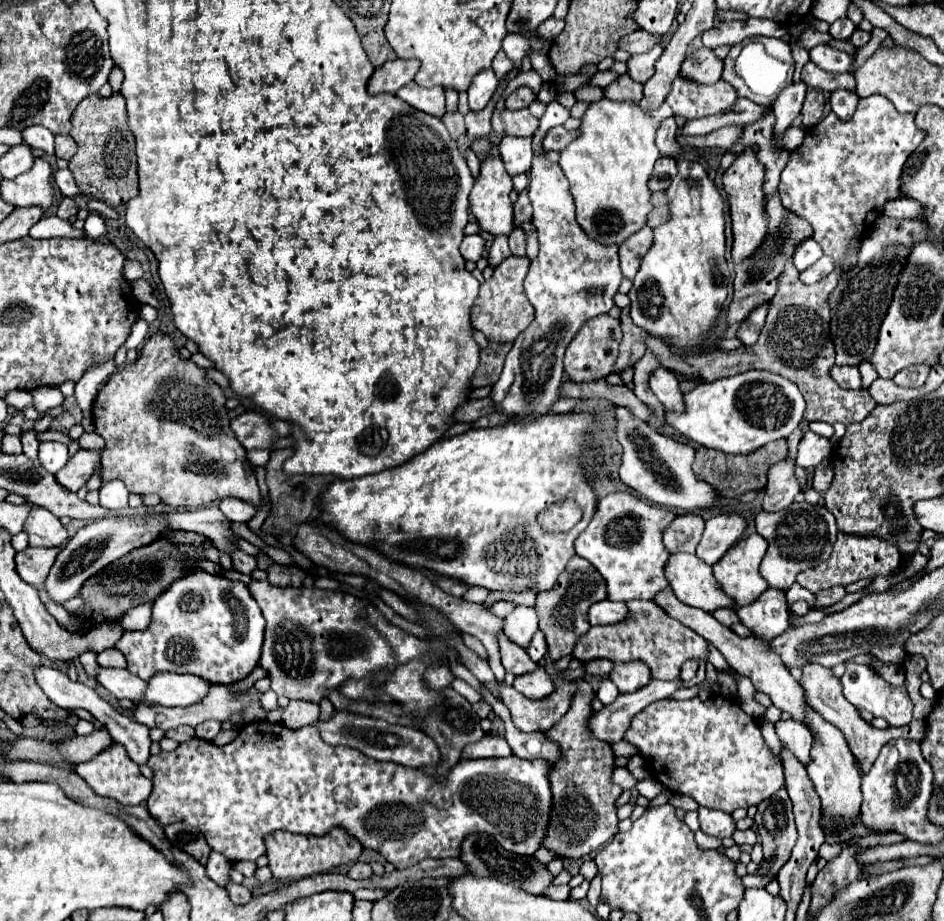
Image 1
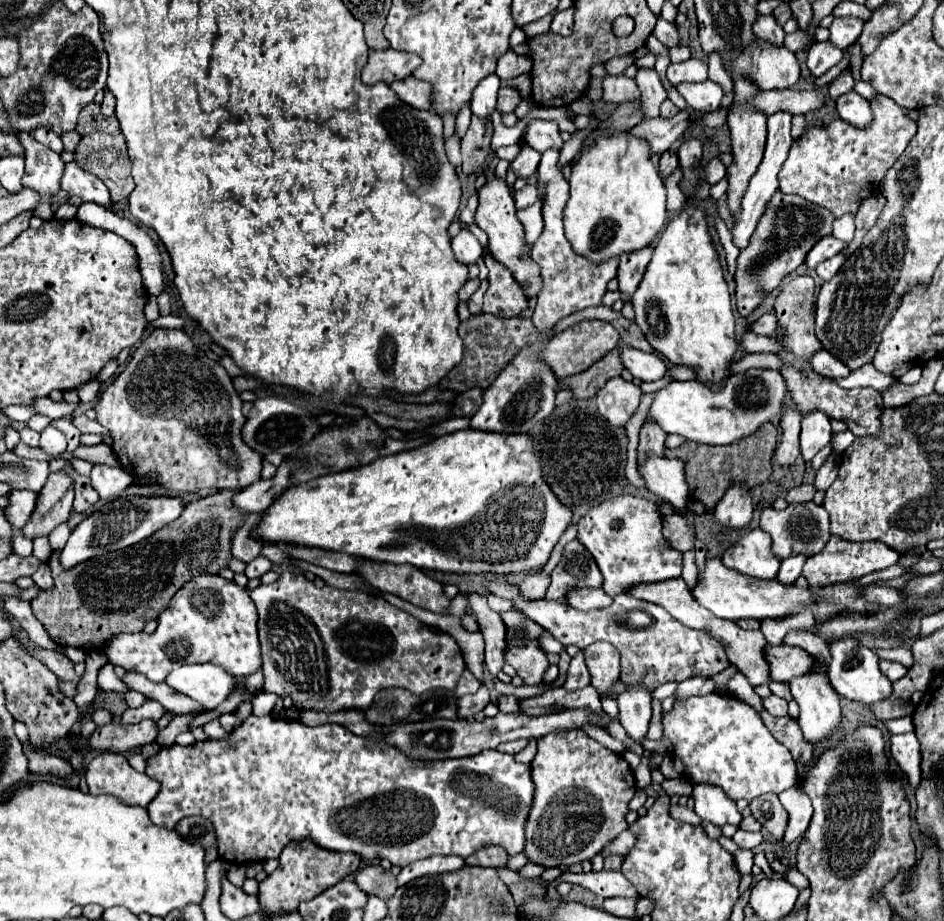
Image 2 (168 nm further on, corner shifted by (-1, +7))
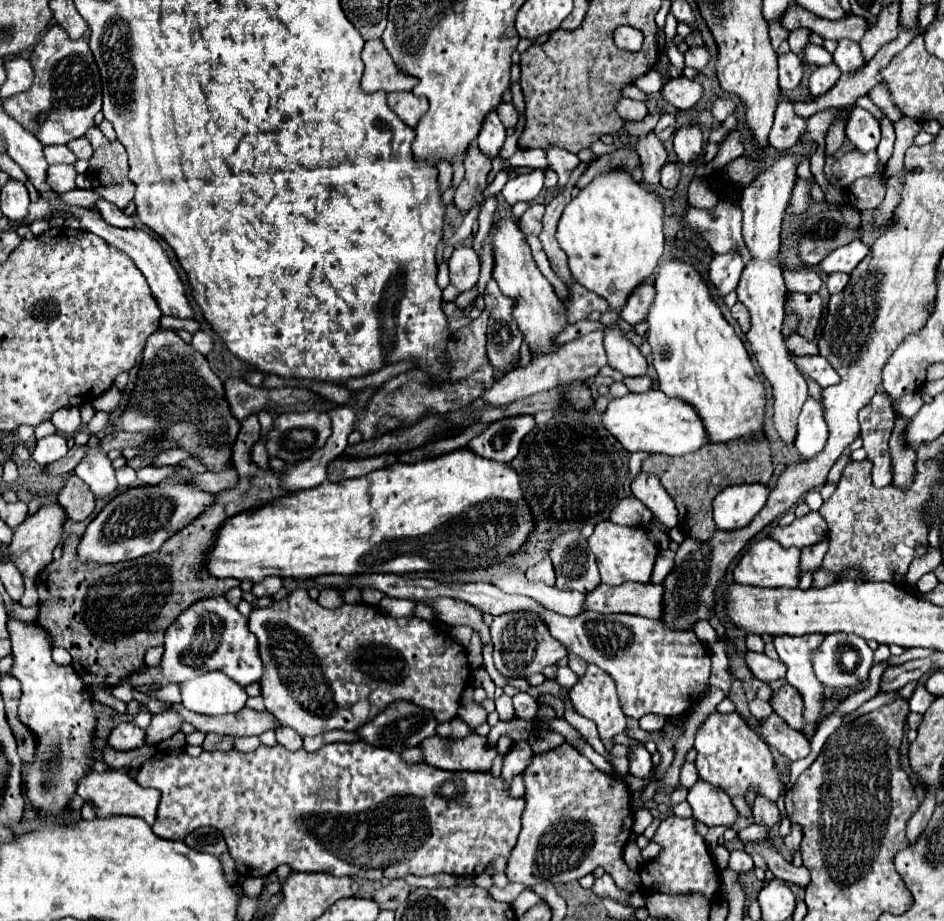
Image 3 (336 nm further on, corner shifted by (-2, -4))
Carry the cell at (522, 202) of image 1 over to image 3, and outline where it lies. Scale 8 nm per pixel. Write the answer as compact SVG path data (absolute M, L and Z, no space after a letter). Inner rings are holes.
M532 203L528 207L528 211L518 221L518 227L524 233L524 237L528 237L528 235L540 235L540 231L542 231L542 215L544 215L544 205Z

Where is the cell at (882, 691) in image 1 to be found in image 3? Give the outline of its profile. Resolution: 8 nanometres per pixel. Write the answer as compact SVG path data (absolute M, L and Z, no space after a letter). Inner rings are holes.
M830 633L824 637L824 641L814 649L812 667L822 685L842 689L842 687L858 687L860 683L868 681L868 671L874 663L874 651L868 647L868 643L854 635L854 633Z

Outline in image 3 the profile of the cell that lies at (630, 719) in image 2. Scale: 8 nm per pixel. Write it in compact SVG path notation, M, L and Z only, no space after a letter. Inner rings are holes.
M632 747L630 755L630 773L638 779L652 779L652 759L650 759L650 753L644 749L644 747Z

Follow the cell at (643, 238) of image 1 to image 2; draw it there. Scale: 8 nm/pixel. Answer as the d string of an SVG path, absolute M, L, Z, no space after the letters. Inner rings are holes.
M645 246L641 250L633 250L633 252L625 252L621 254L621 262L619 262L619 272L617 272L617 280L619 280L619 290L623 292L623 300L629 302L631 294L637 290L645 266L649 264L653 254L653 246Z

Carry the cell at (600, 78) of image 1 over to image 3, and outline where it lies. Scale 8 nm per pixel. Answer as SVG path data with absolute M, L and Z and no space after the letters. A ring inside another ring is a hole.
M652 69L650 73L646 73L646 75L642 75L636 83L634 83L638 89L642 89L644 93L650 93L650 95L654 95L654 93L660 93L660 89L662 89L662 75L656 71L656 69Z

